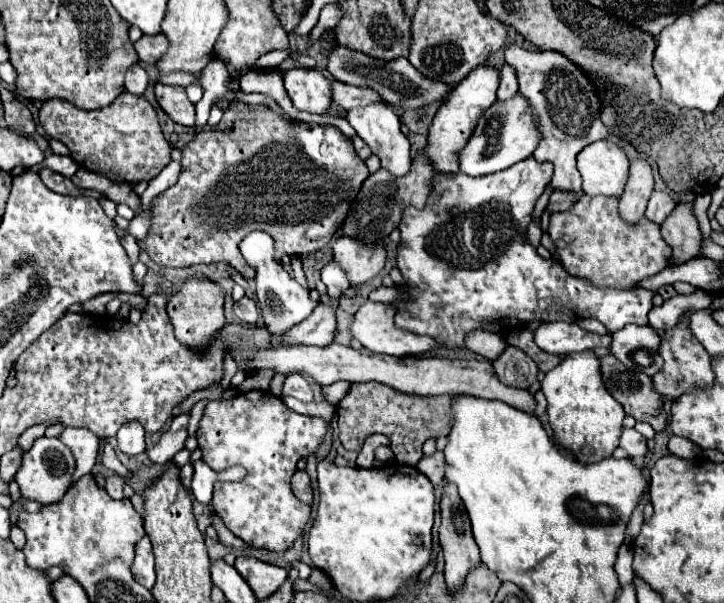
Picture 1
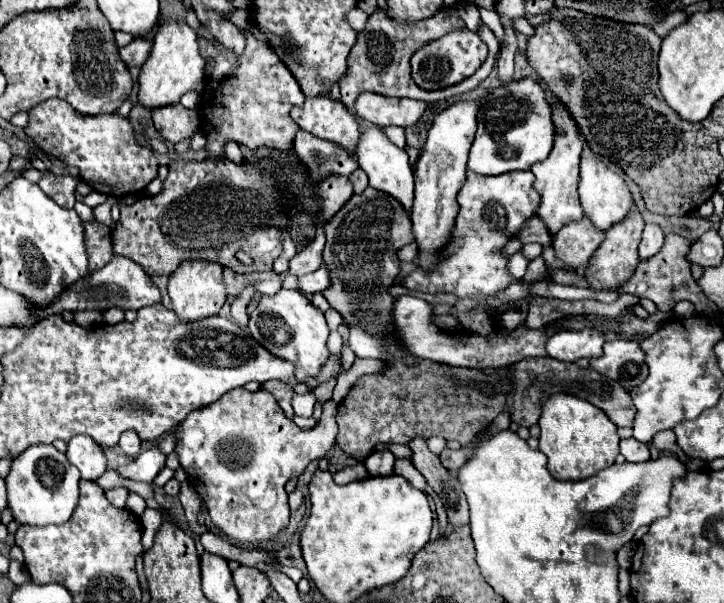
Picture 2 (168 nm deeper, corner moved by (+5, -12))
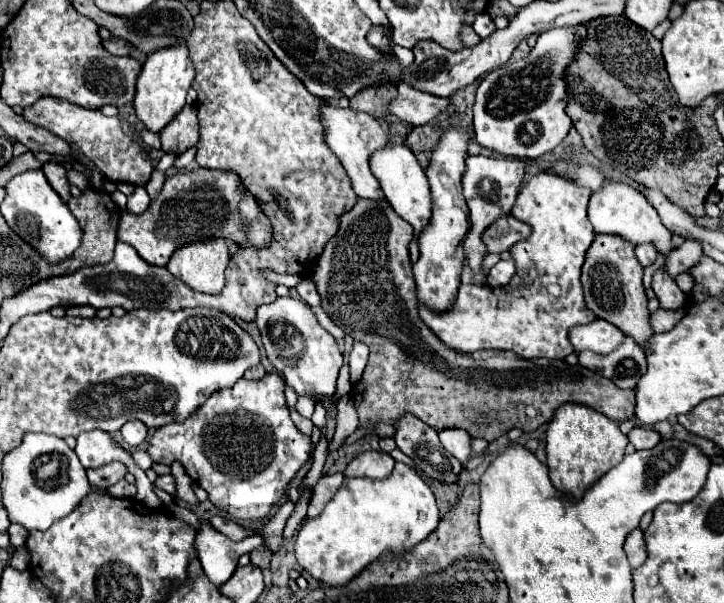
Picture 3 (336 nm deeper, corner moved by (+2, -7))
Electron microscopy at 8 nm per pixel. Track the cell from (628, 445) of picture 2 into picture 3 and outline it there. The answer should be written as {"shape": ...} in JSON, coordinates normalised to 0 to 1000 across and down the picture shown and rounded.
{"shape":[[[874,708],[869,718],[869,731],[877,738],[877,745],[902,745],[910,731],[913,721],[902,711],[891,711],[891,708]]]}

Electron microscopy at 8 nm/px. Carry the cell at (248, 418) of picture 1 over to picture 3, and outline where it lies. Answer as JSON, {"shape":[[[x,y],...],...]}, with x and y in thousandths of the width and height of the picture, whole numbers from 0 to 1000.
{"shape":[[[369,619],[358,632],[333,629],[330,635],[325,635],[325,642],[316,642],[314,648],[300,648],[272,678],[272,688],[256,695],[253,701],[233,701],[220,708],[203,741],[203,751],[214,768],[236,771],[239,765],[247,765],[256,774],[258,788],[286,814],[289,831],[297,841],[330,861],[366,857],[374,841],[391,824],[407,784],[427,765],[430,748],[430,728],[419,721],[402,698],[394,665],[394,632],[383,619]]]}

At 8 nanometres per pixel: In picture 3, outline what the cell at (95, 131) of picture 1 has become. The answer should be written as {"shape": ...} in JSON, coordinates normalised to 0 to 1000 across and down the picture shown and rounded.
{"shape":[[[62,161],[43,177],[35,177],[32,194],[46,207],[68,214],[70,221],[81,224],[95,240],[109,247],[123,267],[128,267],[128,274],[145,294],[151,294],[159,303],[200,307],[209,294],[209,284],[211,284],[209,260],[167,217],[162,194],[145,194],[134,181],[115,181],[109,174],[98,174],[95,167],[84,167],[76,161]]]}

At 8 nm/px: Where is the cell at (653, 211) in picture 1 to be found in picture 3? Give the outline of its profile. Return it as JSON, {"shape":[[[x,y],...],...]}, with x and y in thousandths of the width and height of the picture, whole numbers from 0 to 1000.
{"shape":[[[880,406],[877,410],[877,426],[885,436],[885,443],[894,443],[894,439],[902,439],[905,436],[907,420],[905,420],[905,410],[902,406]]]}

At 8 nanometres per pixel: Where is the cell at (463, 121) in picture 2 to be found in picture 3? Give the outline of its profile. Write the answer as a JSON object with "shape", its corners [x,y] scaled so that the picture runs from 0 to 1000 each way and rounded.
{"shape":[[[620,214],[617,221],[612,221],[606,240],[595,254],[598,260],[590,277],[590,297],[598,327],[598,360],[579,393],[581,426],[570,439],[570,456],[576,469],[576,496],[587,509],[595,509],[595,516],[617,516],[617,509],[628,502],[628,483],[634,483],[637,473],[637,449],[642,430],[637,403],[648,383],[648,363],[645,363],[648,350],[642,327],[637,320],[637,290],[645,260],[645,231],[648,221],[634,214]]]}

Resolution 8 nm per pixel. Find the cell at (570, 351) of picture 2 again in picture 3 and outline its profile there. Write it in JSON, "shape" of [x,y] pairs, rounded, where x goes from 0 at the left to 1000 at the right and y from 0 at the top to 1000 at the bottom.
{"shape":[[[822,529],[811,539],[797,539],[786,549],[786,566],[794,582],[822,582],[822,585],[844,585],[855,569],[860,569],[863,556],[836,529]]]}

